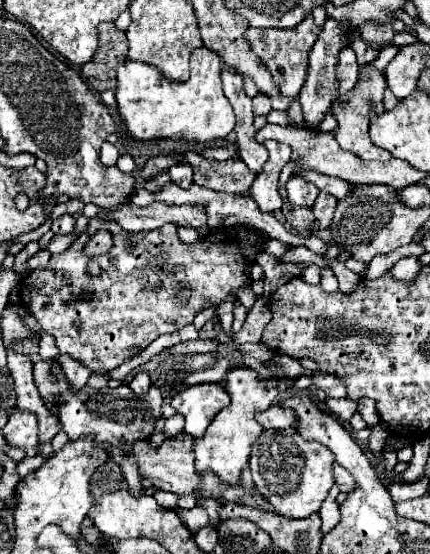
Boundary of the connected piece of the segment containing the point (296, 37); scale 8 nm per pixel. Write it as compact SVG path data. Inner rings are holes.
M307 16L299 26L291 28L291 30L279 30L279 28L249 28L247 30L247 40L251 42L253 52L265 62L265 66L269 68L269 72L273 74L275 84L279 86L283 96L291 96L297 98L299 90L303 86L305 80L305 66L307 66L307 54L311 50L311 46L315 44L317 36L319 36L321 28L315 26L313 16Z

